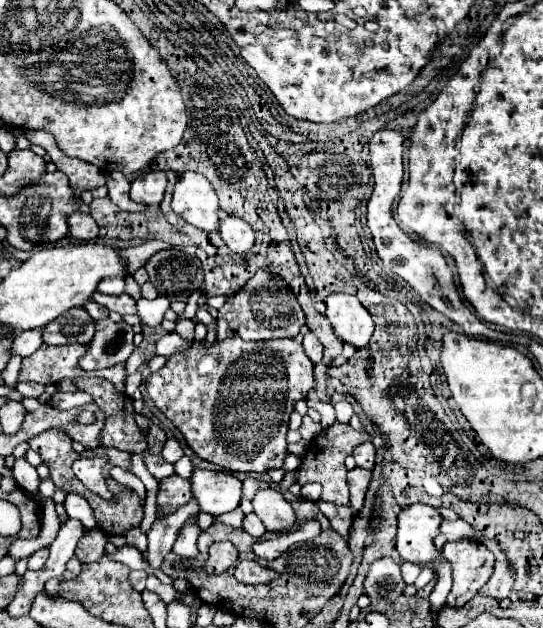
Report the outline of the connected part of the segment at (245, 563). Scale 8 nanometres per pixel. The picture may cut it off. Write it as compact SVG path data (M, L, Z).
M242 560L236 568L234 568L234 576L238 582L242 584L268 584L272 582L278 574L270 568L264 568L262 564L258 564L256 560Z

